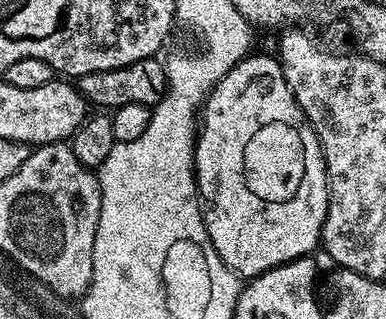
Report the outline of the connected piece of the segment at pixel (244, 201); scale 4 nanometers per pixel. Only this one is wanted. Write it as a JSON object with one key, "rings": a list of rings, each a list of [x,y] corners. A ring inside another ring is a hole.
{"rings":[[[259,52],[249,54],[237,66],[230,68],[230,72],[226,72],[226,76],[222,76],[220,83],[208,94],[198,118],[196,190],[200,193],[206,232],[210,232],[210,240],[214,244],[218,256],[234,273],[239,274],[241,279],[251,280],[287,262],[307,258],[313,253],[312,249],[315,246],[317,249],[321,245],[322,228],[328,207],[328,173],[324,163],[324,153],[320,147],[320,141],[316,138],[314,128],[309,124],[308,117],[304,115],[304,109],[300,107],[298,100],[286,84],[286,76],[280,67],[279,57],[272,55],[271,58],[270,55],[259,54]]]}

